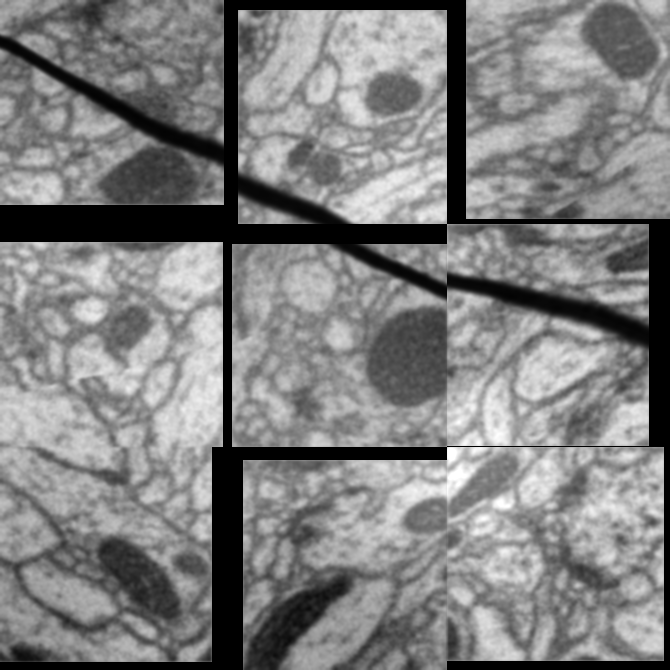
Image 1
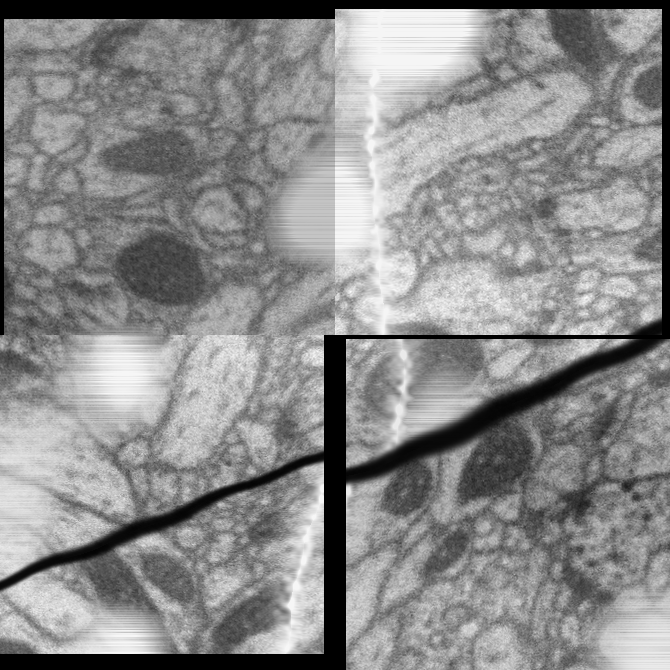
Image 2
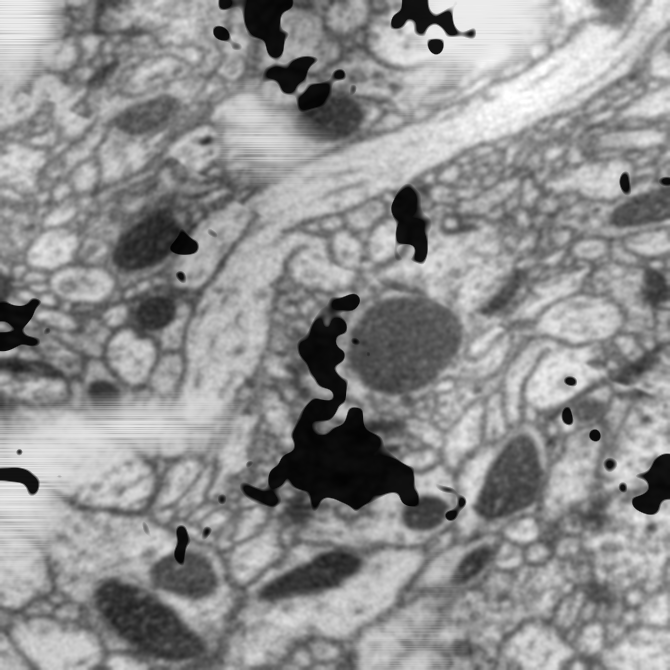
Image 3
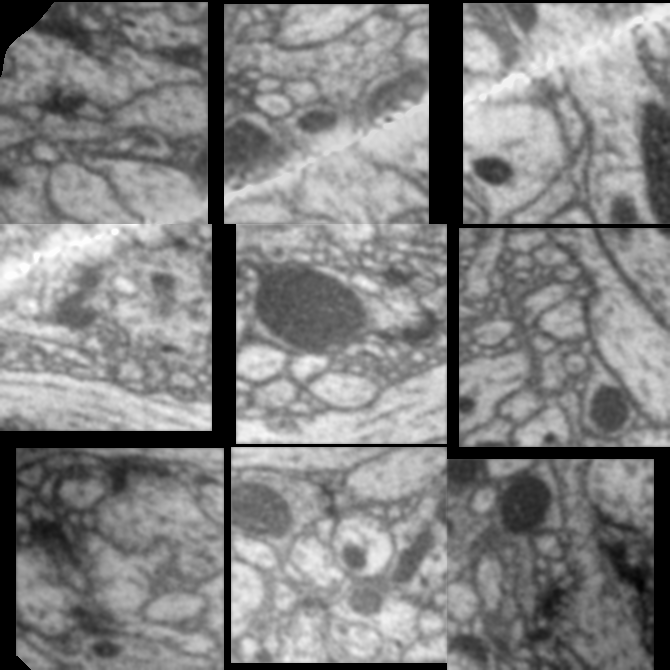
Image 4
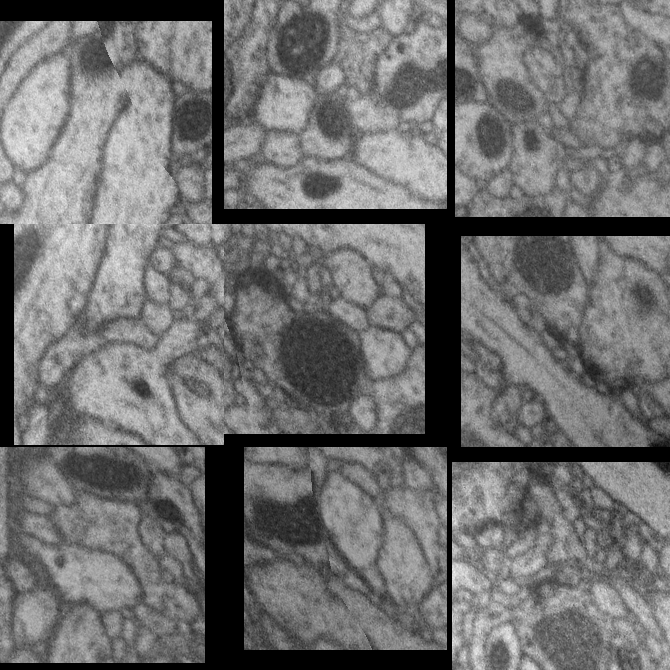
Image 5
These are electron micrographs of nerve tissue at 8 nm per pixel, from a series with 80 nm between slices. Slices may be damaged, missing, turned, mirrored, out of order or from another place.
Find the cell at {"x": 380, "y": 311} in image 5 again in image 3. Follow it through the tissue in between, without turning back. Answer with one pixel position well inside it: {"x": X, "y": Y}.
{"x": 359, "y": 220}

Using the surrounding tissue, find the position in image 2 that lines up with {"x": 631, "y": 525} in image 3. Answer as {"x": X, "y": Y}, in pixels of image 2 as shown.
{"x": 619, "y": 511}

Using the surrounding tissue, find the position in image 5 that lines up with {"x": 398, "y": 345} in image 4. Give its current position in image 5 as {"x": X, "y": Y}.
{"x": 281, "y": 278}

